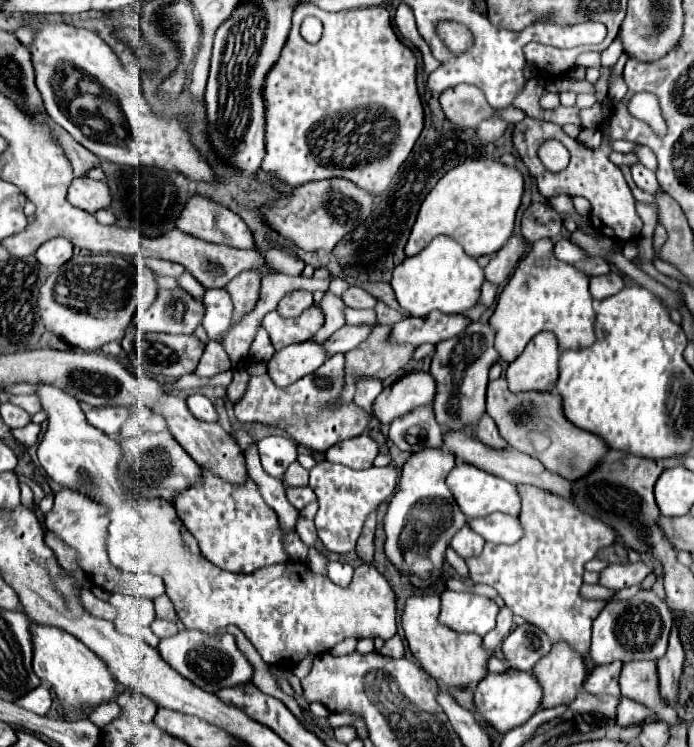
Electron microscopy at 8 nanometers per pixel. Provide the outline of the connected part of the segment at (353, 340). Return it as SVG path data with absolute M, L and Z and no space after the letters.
M361 324L361 326L343 326L341 330L337 330L327 342L325 342L325 348L329 348L329 356L341 352L349 352L353 348L357 348L357 344L365 342L367 336L371 334L371 330L377 326L375 324Z

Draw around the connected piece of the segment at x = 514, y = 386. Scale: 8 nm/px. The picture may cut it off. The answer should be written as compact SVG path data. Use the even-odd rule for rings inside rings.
M539 332L523 354L509 364L507 382L511 392L553 392L559 378L559 342L553 332Z

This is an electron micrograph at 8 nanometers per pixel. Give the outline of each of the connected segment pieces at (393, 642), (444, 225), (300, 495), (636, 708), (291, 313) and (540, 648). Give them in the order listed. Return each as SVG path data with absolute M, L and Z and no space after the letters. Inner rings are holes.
M399 636L389 638L389 640L383 644L383 648L379 650L379 654L383 654L383 656L393 656L393 658L401 658L401 656L403 656L403 642L401 642L401 638L399 638Z
M467 160L449 170L421 204L413 224L405 254L419 254L435 236L453 236L469 256L499 252L513 236L515 214L521 206L525 182L517 168L505 166L499 160Z
M303 486L303 488L289 488L287 500L289 500L297 510L301 510L303 506L315 502L317 496L315 496L315 492L313 492L309 486Z
M621 698L619 706L617 706L617 724L619 726L633 726L633 724L641 724L645 722L645 718L649 716L649 710L629 698Z
M291 292L277 304L277 312L283 318L297 318L303 310L313 306L313 294L311 292Z
M529 622L511 630L511 634L503 640L503 656L511 668L531 670L535 662L549 650L549 636Z

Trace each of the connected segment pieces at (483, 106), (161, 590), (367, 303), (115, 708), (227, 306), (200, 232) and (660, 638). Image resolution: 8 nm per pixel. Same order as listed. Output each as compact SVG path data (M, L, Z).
M459 84L439 96L445 118L459 128L475 128L483 118L493 116L483 92L469 84Z
M65 488L59 494L55 494L55 506L45 516L45 528L77 552L77 566L87 574L87 578L95 586L99 586L107 592L121 592L121 594L141 596L141 598L149 598L149 600L155 600L155 598L163 596L165 594L165 584L159 576L127 574L127 572L121 572L119 568L115 568L109 562L109 556L107 556L107 550L105 550L107 524L109 524L109 518L107 518L105 506L89 500L87 496L81 496L79 492L65 490Z
M351 286L351 288L341 296L341 300L343 300L345 306L349 306L349 308L375 308L375 304L377 304L377 300L375 300L369 292L365 292L365 290L357 288L357 286Z
M117 702L101 704L101 706L97 706L93 712L87 714L87 718L89 718L89 720L91 720L99 730L103 730L105 724L113 722L117 716L121 716L121 706L119 706Z
M207 290L203 304L205 304L203 328L211 336L211 340L215 340L215 336L219 336L229 328L233 304L225 290Z
M193 196L189 206L185 206L185 212L181 212L181 218L177 220L177 228L211 244L241 250L255 248L251 230L235 212L201 196Z
M641 590L631 600L615 600L607 602L601 610L597 620L593 622L593 640L591 640L591 660L595 664L609 664L609 662L629 662L629 660L659 660L667 652L667 640L673 626L673 614L663 598L659 598L653 590Z

